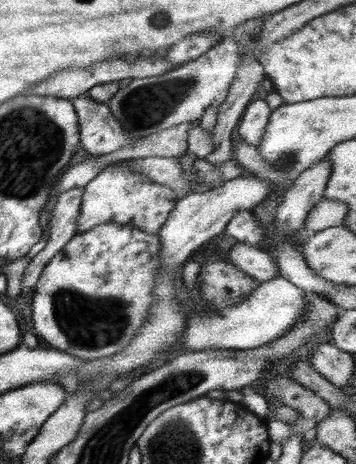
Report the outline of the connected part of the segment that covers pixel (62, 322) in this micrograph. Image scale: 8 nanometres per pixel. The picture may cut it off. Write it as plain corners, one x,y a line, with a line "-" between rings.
105,222
77,232
49,259
35,283
31,316
36,336
52,350
65,352
81,362
111,358
124,350
148,318
148,309
153,305
153,283
157,281
157,271
161,271
159,247
158,234
147,234
131,225

